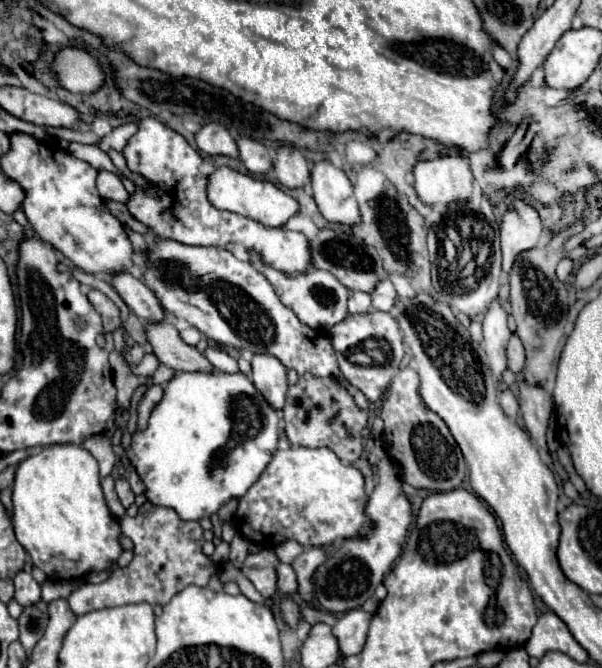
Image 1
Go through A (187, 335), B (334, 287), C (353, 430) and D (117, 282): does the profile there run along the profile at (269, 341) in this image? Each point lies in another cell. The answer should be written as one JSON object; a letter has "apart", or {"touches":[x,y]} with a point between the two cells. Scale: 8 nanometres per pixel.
{"A":{"touches":[199,330]},"B":{"touches":[287,306]},"C":{"touches":[342,386]},"D":{"touches":[155,296]}}

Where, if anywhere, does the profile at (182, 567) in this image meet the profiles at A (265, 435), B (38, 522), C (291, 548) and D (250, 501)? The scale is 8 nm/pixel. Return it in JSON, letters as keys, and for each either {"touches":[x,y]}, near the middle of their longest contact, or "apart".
{"A":{"touches":[172,509]},"B":{"touches":[119,526]},"C":"apart","D":"apart"}

